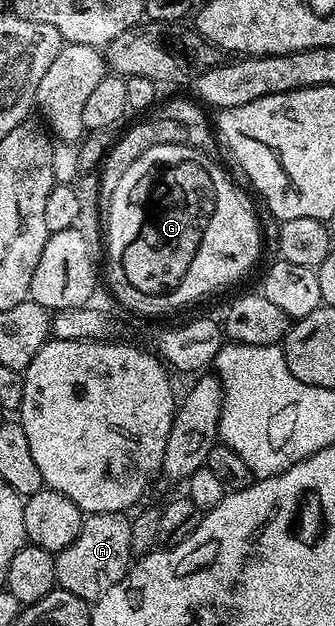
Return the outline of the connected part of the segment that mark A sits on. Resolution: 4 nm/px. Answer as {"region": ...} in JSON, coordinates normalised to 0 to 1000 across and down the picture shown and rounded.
{"region":[[[307,818],[245,826],[236,856],[200,875],[167,880],[158,899],[170,936],[236,952],[251,962],[281,963],[319,939],[355,933],[382,914],[400,890],[391,875],[391,832],[370,819]]]}

